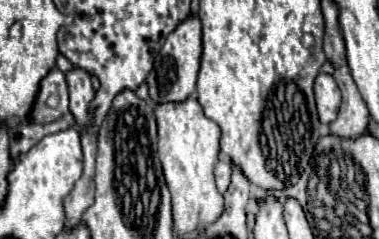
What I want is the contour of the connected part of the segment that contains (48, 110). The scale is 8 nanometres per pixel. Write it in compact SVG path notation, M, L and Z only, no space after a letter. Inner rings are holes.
M58 68L50 70L48 76L40 82L40 92L30 112L32 122L48 124L68 114L68 86L66 74Z

